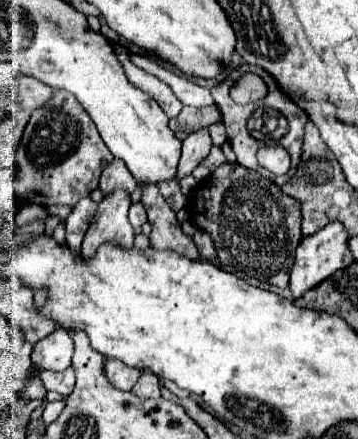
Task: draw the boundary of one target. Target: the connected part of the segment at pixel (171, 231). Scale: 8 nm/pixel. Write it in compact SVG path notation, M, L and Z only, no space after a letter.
M146 186L142 194L142 204L148 214L148 222L152 226L150 244L158 250L174 250L184 254L186 258L198 260L200 252L192 240L180 228L176 212L168 206L168 202L160 196L158 186Z

